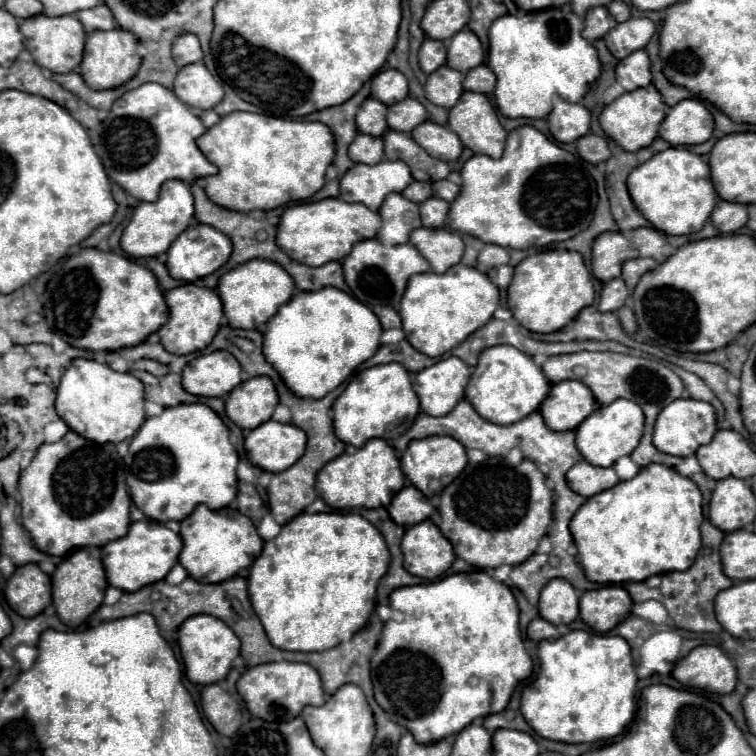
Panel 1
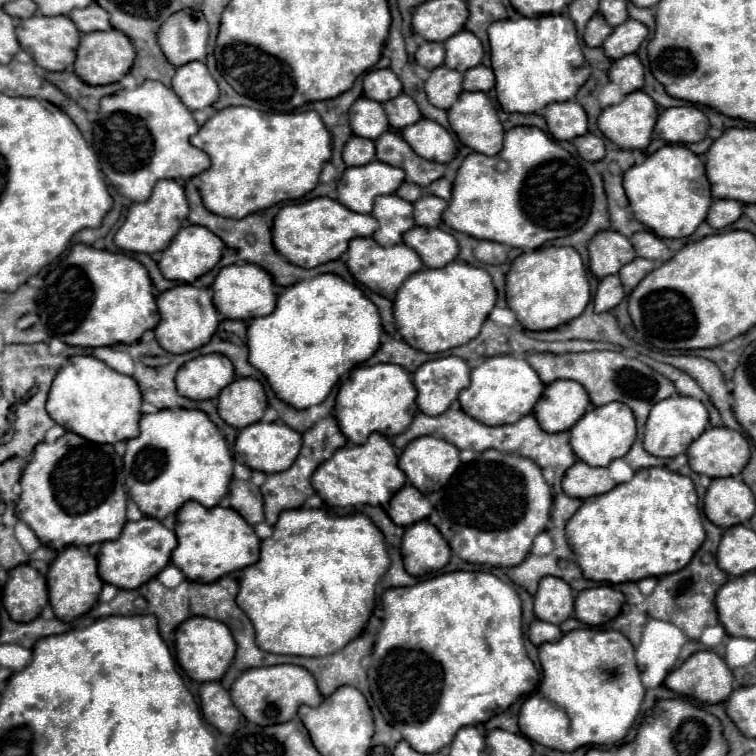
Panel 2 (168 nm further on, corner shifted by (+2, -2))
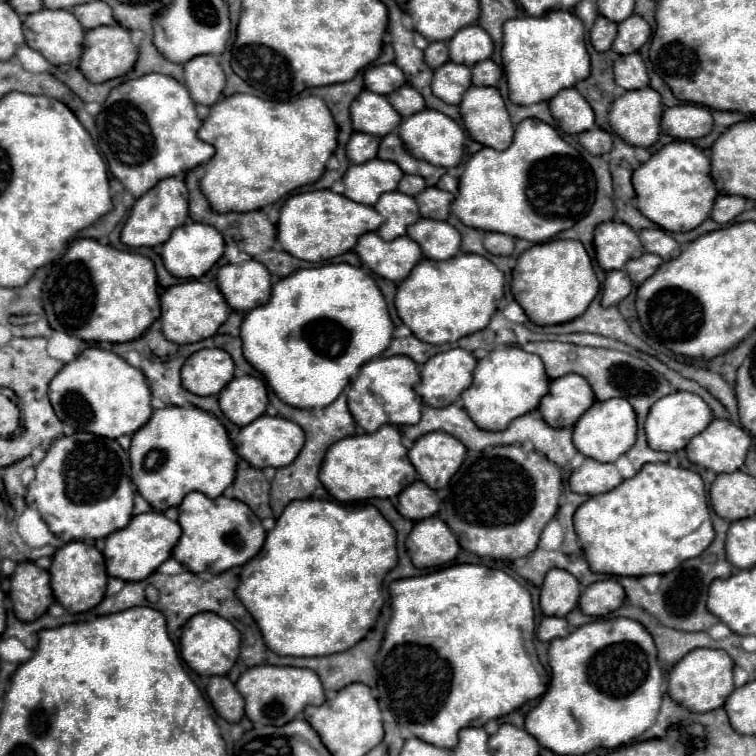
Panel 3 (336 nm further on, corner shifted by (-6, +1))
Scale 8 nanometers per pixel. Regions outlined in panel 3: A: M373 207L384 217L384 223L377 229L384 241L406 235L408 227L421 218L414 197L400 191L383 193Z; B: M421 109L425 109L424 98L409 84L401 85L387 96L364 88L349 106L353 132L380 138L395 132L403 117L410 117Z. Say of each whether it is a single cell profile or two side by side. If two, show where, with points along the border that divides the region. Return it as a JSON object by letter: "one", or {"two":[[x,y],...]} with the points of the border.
{"A":"one","B":{"two":[[387,96],[389,104],[402,117]]}}

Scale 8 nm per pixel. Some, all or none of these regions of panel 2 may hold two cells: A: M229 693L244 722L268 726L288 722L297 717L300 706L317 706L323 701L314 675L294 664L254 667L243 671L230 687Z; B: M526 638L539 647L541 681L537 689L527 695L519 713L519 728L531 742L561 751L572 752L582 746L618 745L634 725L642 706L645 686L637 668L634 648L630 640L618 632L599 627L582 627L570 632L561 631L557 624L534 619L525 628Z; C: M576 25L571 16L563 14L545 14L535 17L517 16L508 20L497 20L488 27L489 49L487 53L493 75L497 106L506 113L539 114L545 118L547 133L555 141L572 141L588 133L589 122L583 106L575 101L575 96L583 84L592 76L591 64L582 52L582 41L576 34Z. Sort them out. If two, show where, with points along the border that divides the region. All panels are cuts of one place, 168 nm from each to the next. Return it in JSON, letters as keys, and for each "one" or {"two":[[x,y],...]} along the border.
{"A":"one","B":{"two":[[563,633],[557,640],[544,642],[538,646]]},"C":{"two":[[574,100],[550,103],[541,114]]}}

